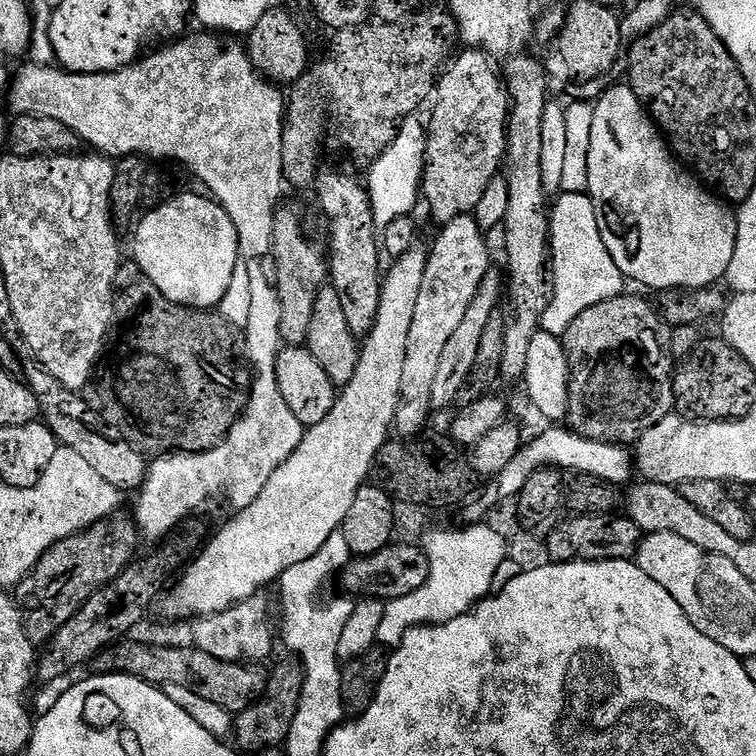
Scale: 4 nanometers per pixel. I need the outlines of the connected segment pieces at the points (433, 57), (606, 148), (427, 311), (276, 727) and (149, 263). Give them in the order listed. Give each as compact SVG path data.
M441 8L421 11L403 24L369 22L359 28L341 28L333 35L333 56L297 80L292 96L290 92L282 162L285 181L291 187L293 184L311 189L315 185L321 171L320 151L328 136L328 120L336 120L341 142L365 162L377 160L396 141L404 119L414 115L424 99L433 95L442 69L457 51L460 26L451 11Z
M621 82L613 86L609 92L600 96L600 101L594 104L594 126L590 132L590 166L588 167L588 190L596 213L598 214L598 230L602 234L602 242L606 242L606 250L610 250L610 258L618 266L625 278L636 284L645 284L655 290L667 290L670 288L706 288L723 281L728 275L728 267L734 258L736 249L736 218L730 211L729 205L723 199L717 198L681 161L672 151L667 139L656 126L656 121L648 115L644 103L634 94L634 90L627 83Z
M475 215L459 216L443 225L439 231L440 237L428 252L422 290L408 335L406 367L402 370L400 405L394 425L395 435L400 435L397 436L400 438L419 437L423 433L420 431L428 424L428 415L433 415L432 391L434 378L438 375L438 364L442 362L442 350L446 350L446 342L450 342L458 326L462 326L466 310L470 310L470 304L493 267L488 240L484 237L487 236L485 229L480 227Z
M290 656L290 659L278 663L276 668L271 669L267 696L235 715L234 740L237 740L235 743L241 751L244 749L260 754L266 749L281 747L287 741L290 726L293 725L294 716L301 702L304 680L304 664L299 657Z
M178 195L139 217L134 228L134 263L167 300L185 304L187 308L212 310L219 305L226 290L230 290L230 282L236 273L240 260L238 230L221 204L207 195L188 195Z

